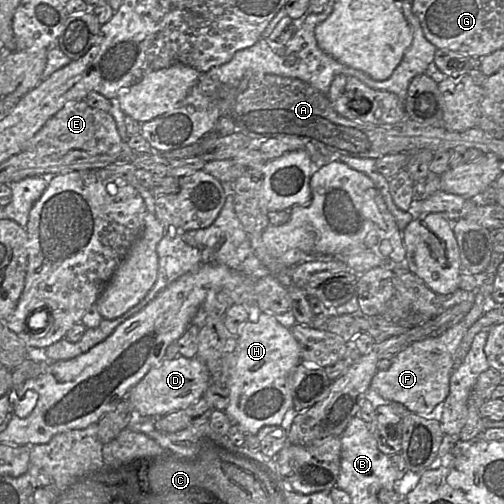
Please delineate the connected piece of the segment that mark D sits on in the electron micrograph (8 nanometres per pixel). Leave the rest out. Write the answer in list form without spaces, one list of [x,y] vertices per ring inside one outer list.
[[[177,356],[172,360],[162,359],[128,392],[126,398],[138,416],[163,416],[188,407],[204,395],[210,384],[210,372],[197,356]]]

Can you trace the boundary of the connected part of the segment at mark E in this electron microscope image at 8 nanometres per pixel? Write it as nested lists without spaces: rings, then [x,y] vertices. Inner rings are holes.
[[[85,100],[67,102],[47,120],[42,128],[24,145],[24,149],[38,156],[62,155],[70,150],[90,154],[114,155],[128,147],[121,139],[113,116],[106,111],[89,106]]]

